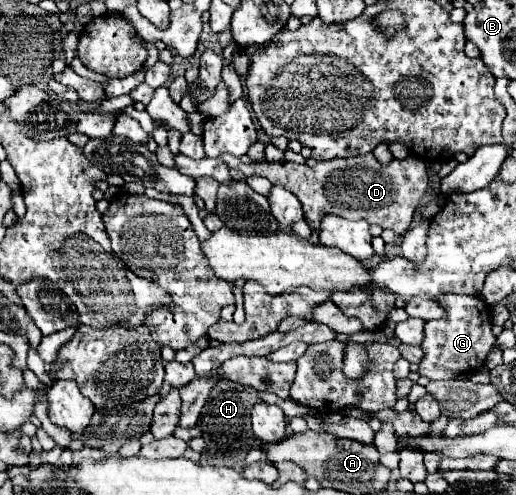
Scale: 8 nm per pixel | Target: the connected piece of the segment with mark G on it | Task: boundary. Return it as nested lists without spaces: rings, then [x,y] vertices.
[[[444,295],[442,307],[446,309],[448,317],[438,321],[426,321],[424,327],[424,359],[420,361],[418,373],[428,379],[454,379],[462,373],[474,373],[478,367],[484,365],[486,355],[494,349],[496,337],[492,333],[492,319],[490,307],[482,297],[466,297],[466,295]]]

